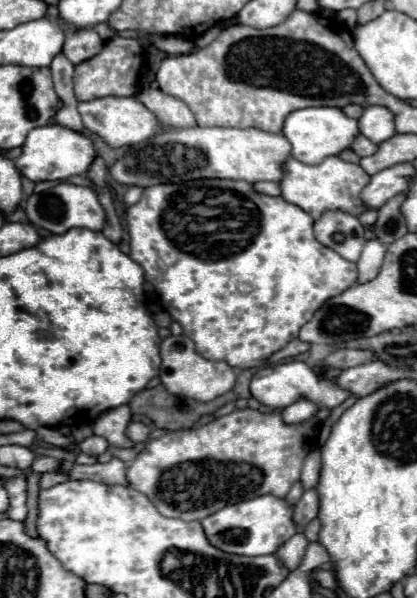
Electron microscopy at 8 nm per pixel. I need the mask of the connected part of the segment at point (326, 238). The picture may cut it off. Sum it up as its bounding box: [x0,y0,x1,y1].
[314,212,366,262]

